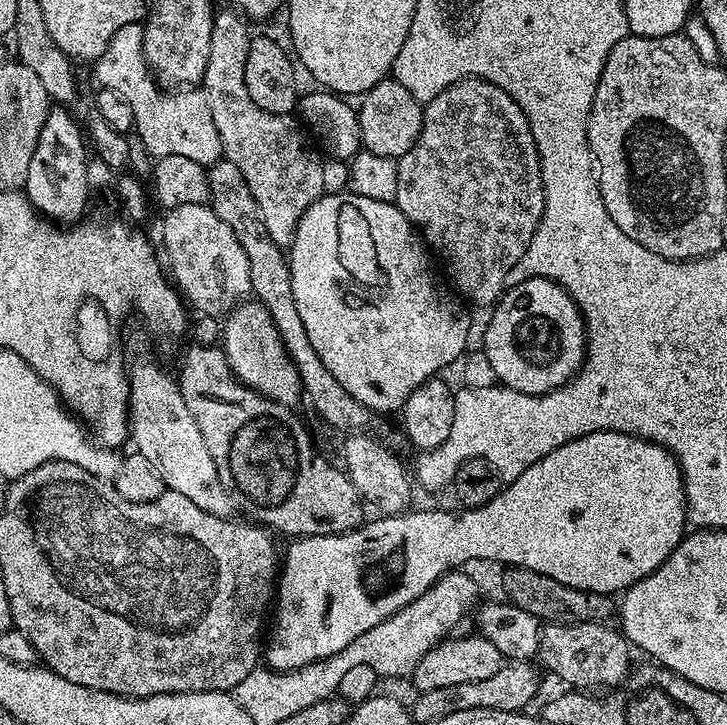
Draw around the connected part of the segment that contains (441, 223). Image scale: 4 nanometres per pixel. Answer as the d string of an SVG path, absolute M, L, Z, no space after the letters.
M475 78L451 84L442 94L427 101L423 109L424 121L418 142L396 161L398 194L394 203L418 229L438 260L440 255L439 263L442 268L444 263L443 271L446 276L448 271L451 287L469 305L495 305L506 291L506 274L510 274L518 258L526 254L526 246L530 246L530 238L534 238L544 213L540 155L530 122L506 90L488 80Z

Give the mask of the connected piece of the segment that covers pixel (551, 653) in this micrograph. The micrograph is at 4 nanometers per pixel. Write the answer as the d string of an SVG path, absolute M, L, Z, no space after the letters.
M544 624L540 629L539 663L545 669L548 667L558 679L572 684L568 686L576 690L611 690L623 684L630 675L628 652L630 645L624 639L623 631L617 630L612 624Z

